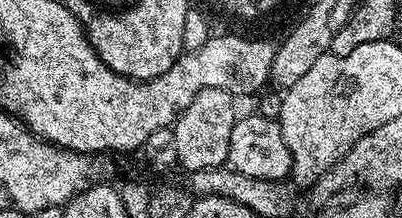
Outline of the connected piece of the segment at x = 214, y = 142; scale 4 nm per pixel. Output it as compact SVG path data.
M206 87L194 95L194 103L182 111L171 126L178 146L179 168L193 173L210 167L221 167L228 160L230 135L238 120L237 98L218 87Z

